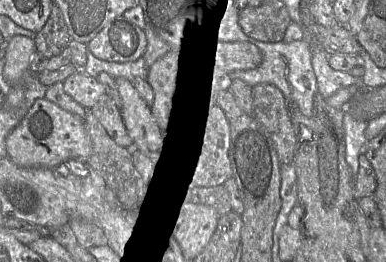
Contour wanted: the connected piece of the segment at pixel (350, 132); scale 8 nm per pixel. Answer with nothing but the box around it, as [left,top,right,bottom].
[344,112,368,176]

